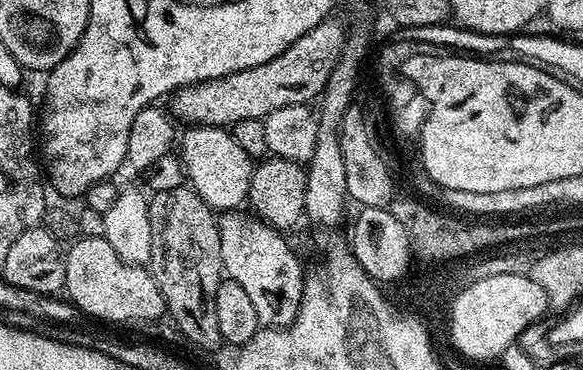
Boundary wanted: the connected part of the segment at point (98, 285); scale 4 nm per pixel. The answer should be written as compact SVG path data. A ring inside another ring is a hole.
M104 236L72 241L64 253L64 295L86 317L110 320L113 324L129 324L132 320L157 320L166 315L165 299L153 281L152 272L136 264L123 262Z

